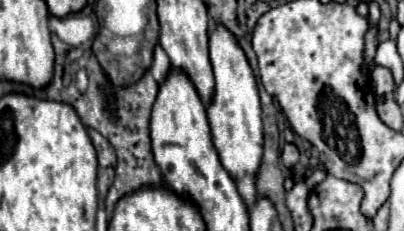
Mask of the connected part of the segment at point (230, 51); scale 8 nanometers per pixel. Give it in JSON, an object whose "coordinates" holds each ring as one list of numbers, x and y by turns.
{"coordinates":[[218,25,210,35,210,63,216,79,216,95,214,101,206,107,206,111,220,163,232,179,240,179,246,173,256,175,256,171,260,169,260,155,264,143,258,87,254,73,246,61,246,55,236,43,236,37,222,25]]}

